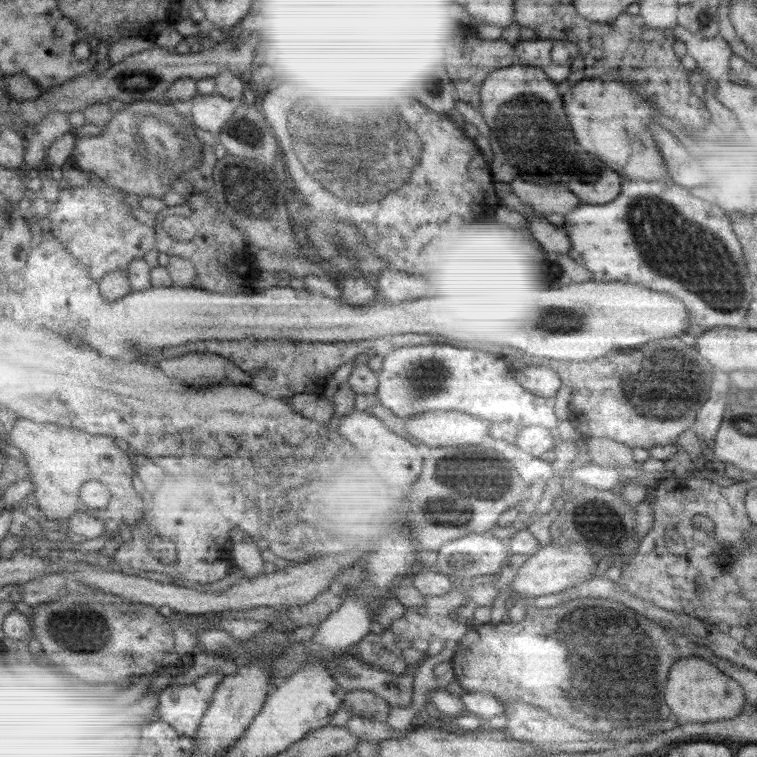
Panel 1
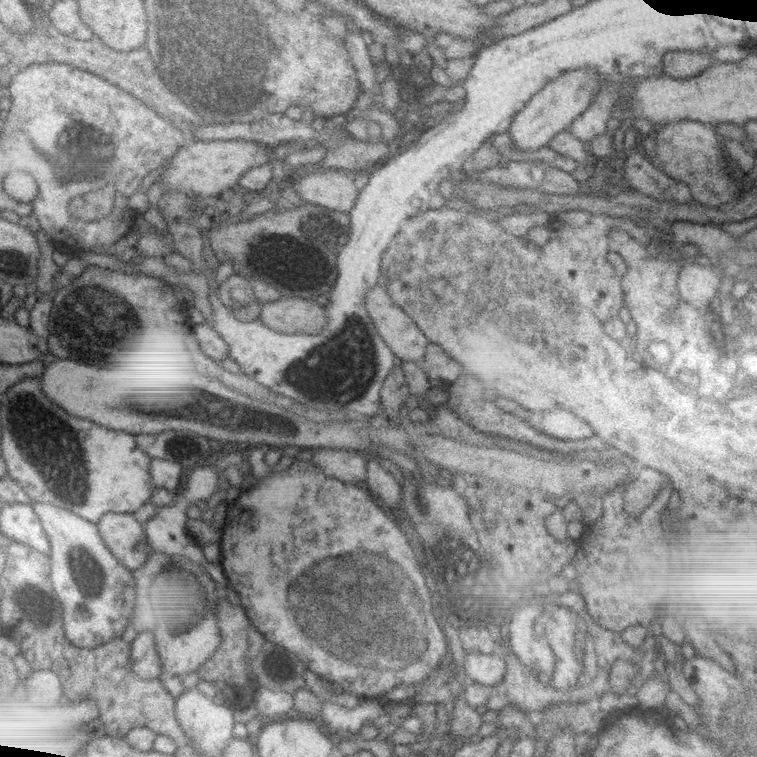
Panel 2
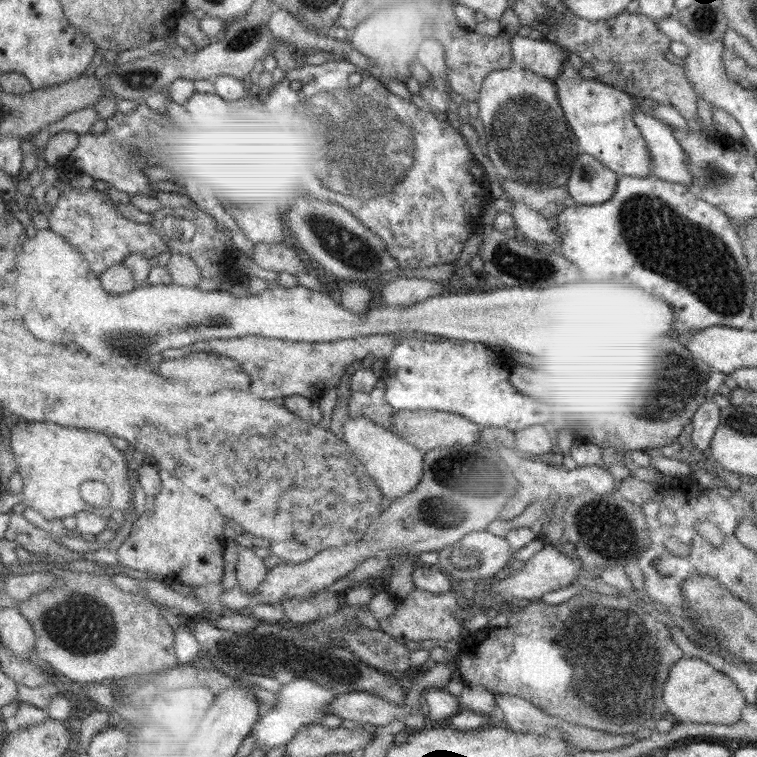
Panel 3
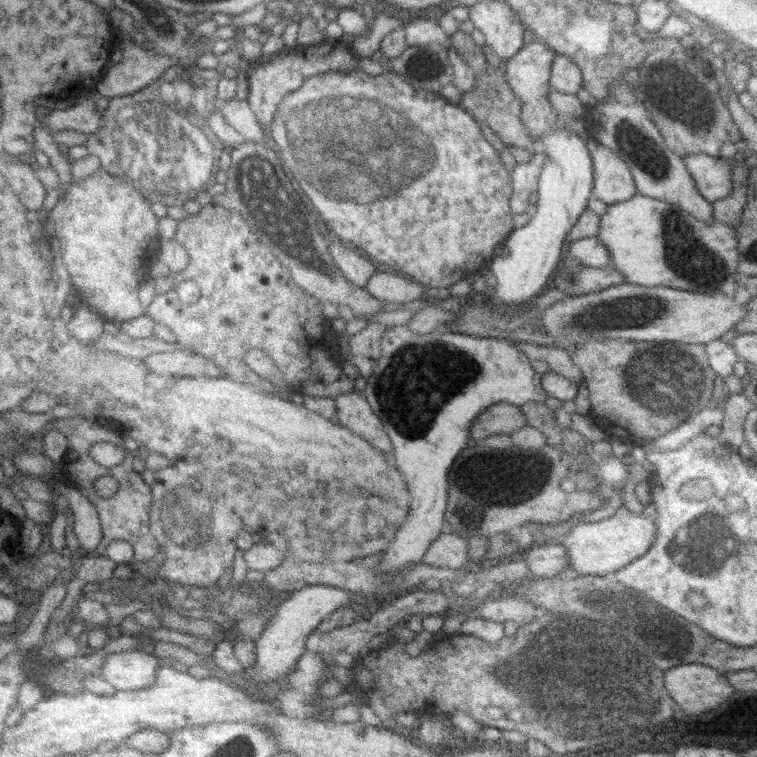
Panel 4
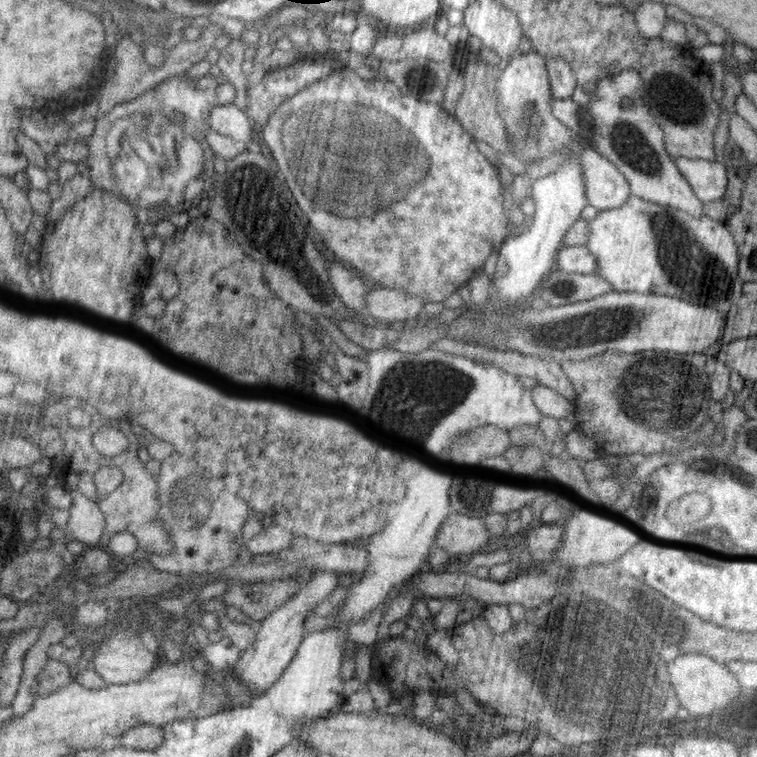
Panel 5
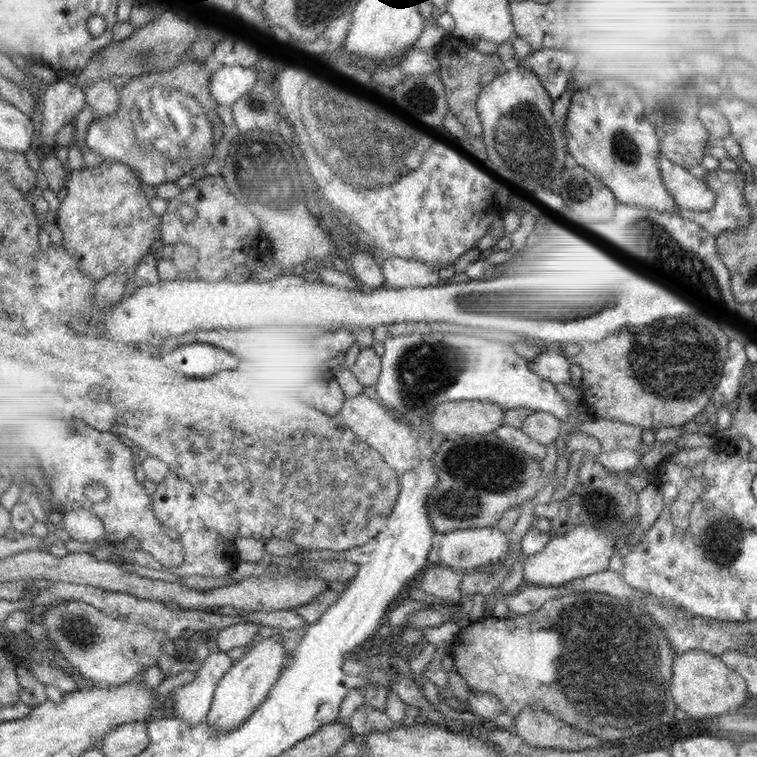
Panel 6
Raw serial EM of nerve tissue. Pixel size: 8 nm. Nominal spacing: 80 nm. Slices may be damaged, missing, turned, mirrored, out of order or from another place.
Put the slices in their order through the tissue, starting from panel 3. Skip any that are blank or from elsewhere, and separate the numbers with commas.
3, 1, 6, 2, 5, 4

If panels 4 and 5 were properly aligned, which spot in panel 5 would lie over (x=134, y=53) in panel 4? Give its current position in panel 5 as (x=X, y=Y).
(x=131, y=61)

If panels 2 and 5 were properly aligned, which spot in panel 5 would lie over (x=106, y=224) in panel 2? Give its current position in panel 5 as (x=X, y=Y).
(x=668, y=498)

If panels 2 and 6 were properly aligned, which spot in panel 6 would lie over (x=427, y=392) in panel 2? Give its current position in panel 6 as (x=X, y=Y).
(x=333, y=364)

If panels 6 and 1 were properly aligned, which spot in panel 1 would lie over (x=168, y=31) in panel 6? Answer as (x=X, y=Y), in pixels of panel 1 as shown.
(x=153, y=61)

